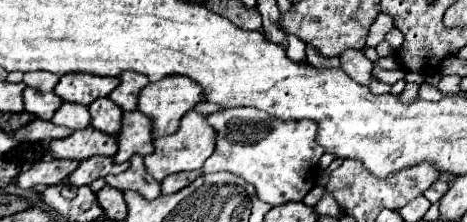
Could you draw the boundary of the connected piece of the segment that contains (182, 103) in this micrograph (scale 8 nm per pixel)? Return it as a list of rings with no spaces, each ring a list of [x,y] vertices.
[[[164,76],[158,82],[150,82],[138,96],[138,110],[152,120],[154,138],[172,134],[178,130],[182,114],[200,102],[202,88],[186,76]]]

